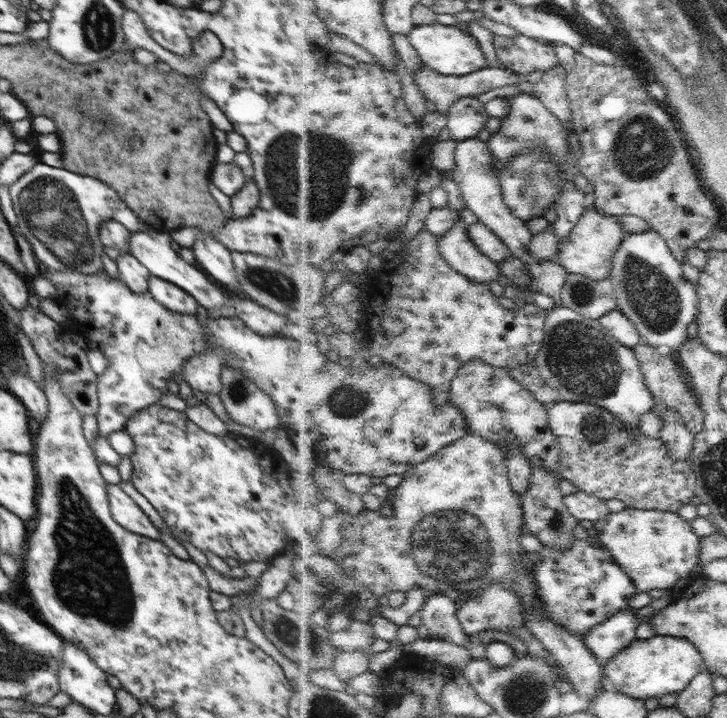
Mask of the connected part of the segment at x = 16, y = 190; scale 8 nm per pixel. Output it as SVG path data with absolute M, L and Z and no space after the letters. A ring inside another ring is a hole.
M34 161L31 169L9 186L9 192L14 211L18 215L17 230L30 243L38 264L54 272L76 270L82 274L94 274L103 270L102 254L105 247L101 243L97 230L98 226L102 226L102 222L114 220L123 223L131 232L150 230L146 222L121 202L116 188L97 178L81 175L62 167L48 166L46 163Z

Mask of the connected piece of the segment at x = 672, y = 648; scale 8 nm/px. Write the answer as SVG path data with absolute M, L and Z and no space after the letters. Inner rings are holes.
M656 634L649 639L636 639L628 648L616 654L605 666L607 676L622 693L643 699L661 699L666 694L680 694L708 669L708 663L698 645L686 637Z

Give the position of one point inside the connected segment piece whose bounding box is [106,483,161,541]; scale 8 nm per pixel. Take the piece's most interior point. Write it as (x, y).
(124, 511)

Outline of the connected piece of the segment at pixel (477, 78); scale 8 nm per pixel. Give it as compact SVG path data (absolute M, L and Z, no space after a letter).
M426 65L418 70L415 81L428 100L434 102L440 114L448 115L451 108L462 97L486 94L494 88L517 85L522 75L501 66L487 67L478 73L468 75L444 75Z

